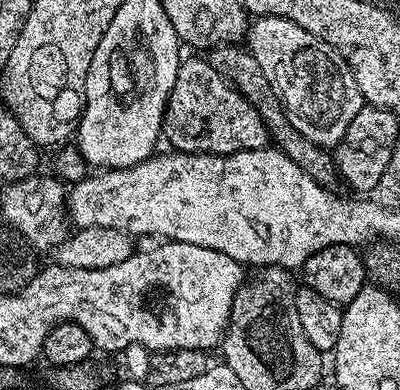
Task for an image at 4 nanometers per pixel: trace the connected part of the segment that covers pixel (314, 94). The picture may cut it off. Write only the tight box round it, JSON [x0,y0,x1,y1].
[246,17,366,145]

